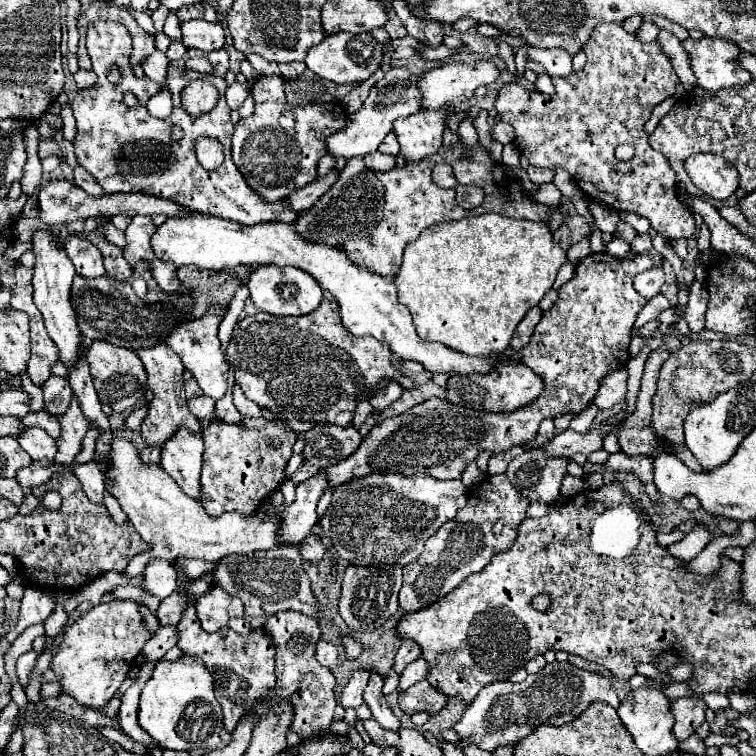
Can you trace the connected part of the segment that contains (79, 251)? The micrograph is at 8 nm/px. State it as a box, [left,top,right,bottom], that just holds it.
[63,235,105,279]

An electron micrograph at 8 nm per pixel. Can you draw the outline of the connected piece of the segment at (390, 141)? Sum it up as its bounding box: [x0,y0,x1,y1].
[379,133,399,155]

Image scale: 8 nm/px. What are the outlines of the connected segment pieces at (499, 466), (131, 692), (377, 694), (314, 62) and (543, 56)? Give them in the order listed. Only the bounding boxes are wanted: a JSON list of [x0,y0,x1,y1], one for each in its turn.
[[489,449,523,475],[117,661,157,747],[363,671,401,731],[305,31,383,83],[491,35,571,77]]

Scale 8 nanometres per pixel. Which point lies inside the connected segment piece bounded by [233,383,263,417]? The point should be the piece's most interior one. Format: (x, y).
(248, 408)

